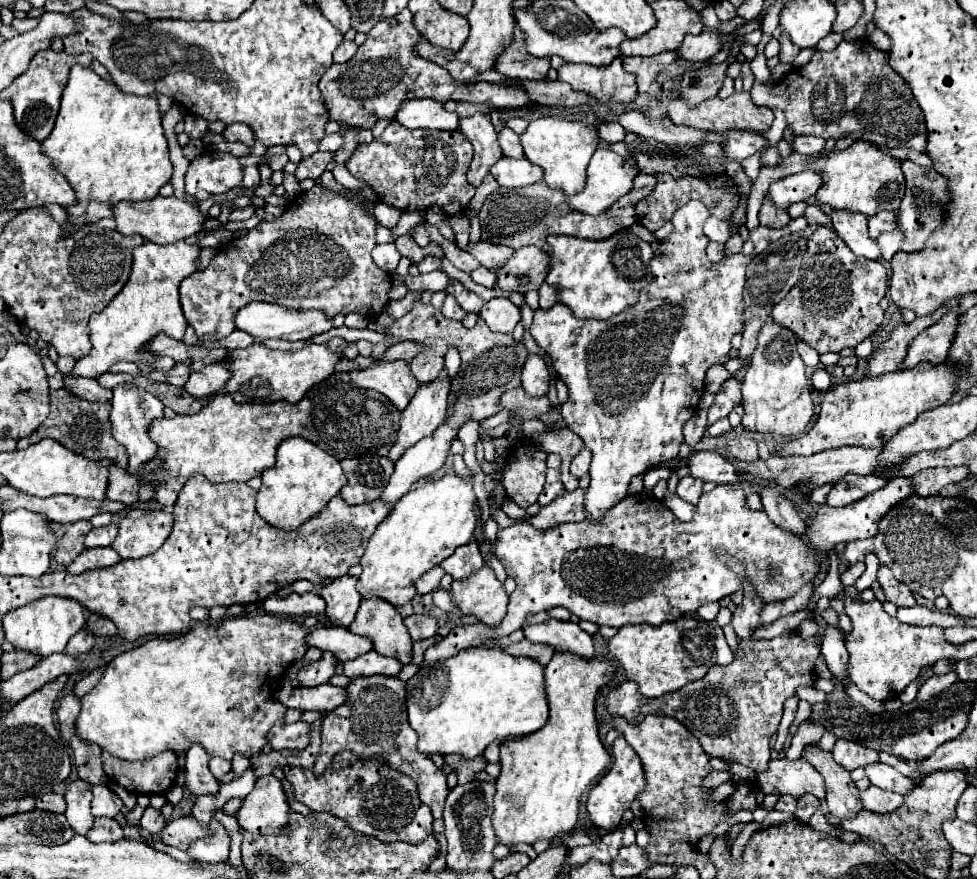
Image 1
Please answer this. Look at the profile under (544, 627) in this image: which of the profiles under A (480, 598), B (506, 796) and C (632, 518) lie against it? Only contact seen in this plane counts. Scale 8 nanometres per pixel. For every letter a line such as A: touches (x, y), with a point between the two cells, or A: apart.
A: apart
B: touches (574, 655)
C: touches (532, 615)

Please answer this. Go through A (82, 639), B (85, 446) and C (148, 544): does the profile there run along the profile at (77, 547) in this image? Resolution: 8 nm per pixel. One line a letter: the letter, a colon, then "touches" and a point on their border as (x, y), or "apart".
A: apart
B: apart
C: apart

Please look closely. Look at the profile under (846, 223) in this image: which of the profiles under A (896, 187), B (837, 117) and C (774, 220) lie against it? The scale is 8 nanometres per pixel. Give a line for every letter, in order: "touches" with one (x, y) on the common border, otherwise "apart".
A: touches (852, 212)
B: apart
C: apart

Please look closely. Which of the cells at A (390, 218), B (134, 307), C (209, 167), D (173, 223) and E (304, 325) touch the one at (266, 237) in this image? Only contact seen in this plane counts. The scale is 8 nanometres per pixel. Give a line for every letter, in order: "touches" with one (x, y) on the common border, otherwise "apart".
A: touches (375, 216)
B: touches (179, 297)
C: apart
D: apart
E: touches (281, 306)

